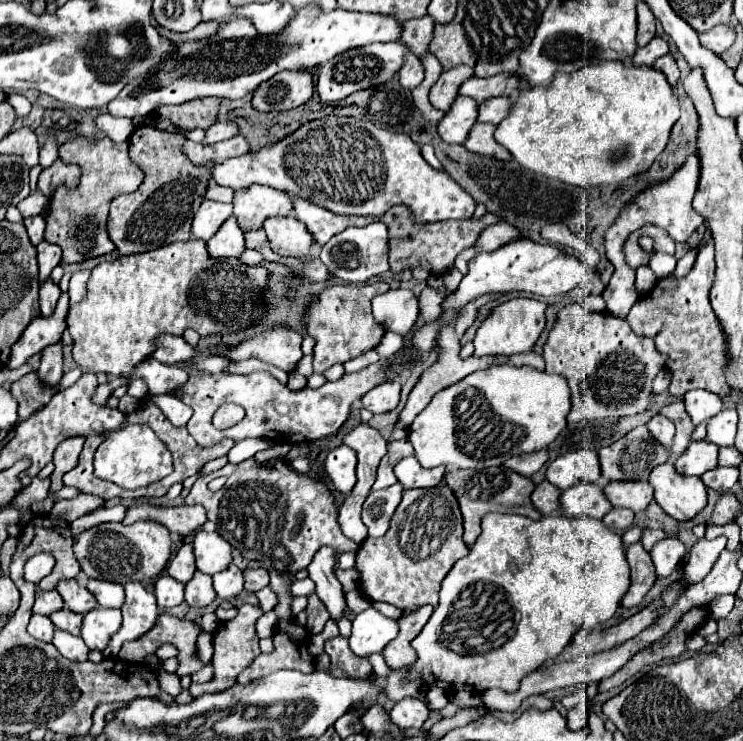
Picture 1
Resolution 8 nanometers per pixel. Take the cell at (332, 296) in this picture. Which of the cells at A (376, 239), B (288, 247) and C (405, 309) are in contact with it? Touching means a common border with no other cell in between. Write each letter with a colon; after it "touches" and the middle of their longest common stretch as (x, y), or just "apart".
A: touches (356, 283)
B: apart
C: touches (372, 312)

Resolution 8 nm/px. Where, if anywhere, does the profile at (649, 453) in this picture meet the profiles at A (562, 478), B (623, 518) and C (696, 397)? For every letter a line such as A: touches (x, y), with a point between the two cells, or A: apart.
A: touches (599, 466)
B: apart
C: apart

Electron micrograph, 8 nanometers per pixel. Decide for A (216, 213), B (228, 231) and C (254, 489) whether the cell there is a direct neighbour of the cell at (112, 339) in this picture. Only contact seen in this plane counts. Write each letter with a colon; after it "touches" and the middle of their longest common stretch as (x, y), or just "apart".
A: touches (199, 238)
B: touches (218, 257)
C: apart

